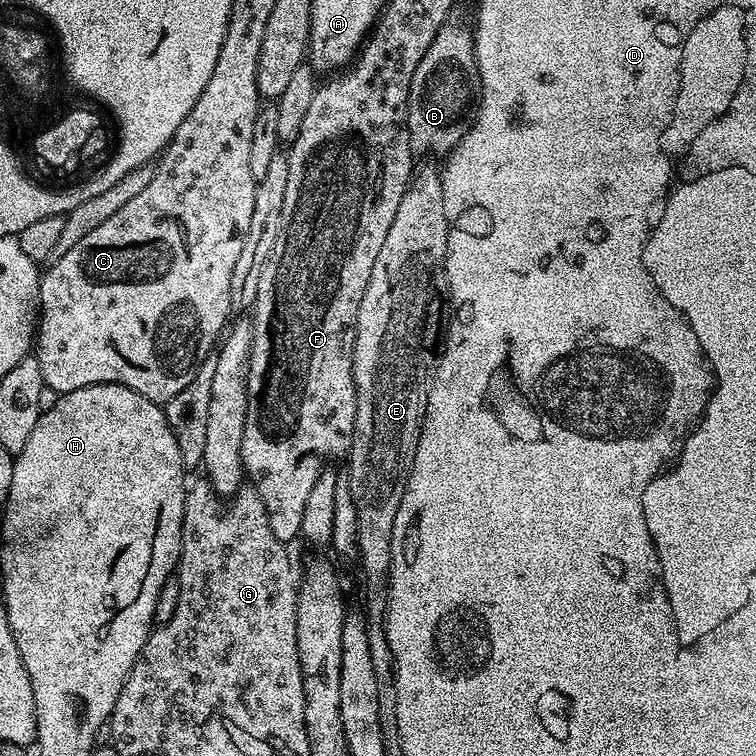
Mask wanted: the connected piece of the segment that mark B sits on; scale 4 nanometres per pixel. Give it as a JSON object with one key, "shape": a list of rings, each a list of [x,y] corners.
{"shape":[[[449,22],[438,30],[430,50],[414,70],[408,95],[408,140],[413,153],[437,152],[447,157],[458,146],[476,118],[480,102],[480,75],[474,50],[474,32],[464,24]]]}

